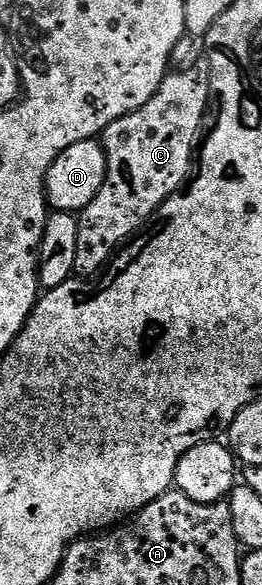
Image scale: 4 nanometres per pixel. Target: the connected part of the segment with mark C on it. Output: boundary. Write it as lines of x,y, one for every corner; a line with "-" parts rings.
203,64
191,66
176,74
168,73
149,104
121,116
121,120
113,120
103,130
101,141
107,154
107,175
101,192
78,215
76,275
98,275
116,251
158,214
164,200
183,189
193,174
199,129
210,102
212,105
210,69

